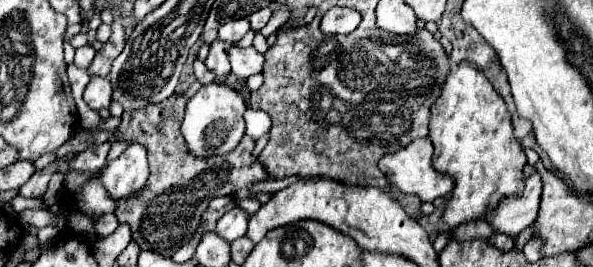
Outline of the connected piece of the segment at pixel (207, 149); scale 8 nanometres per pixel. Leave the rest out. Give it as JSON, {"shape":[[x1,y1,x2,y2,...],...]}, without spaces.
{"shape":[[222,83,222,85,206,85,200,87,200,91,188,101,186,115,182,121,182,135,188,143,190,153,198,157,212,157,212,155,224,155,232,151,240,139,244,137,244,115,246,103,240,91,234,87]]}

